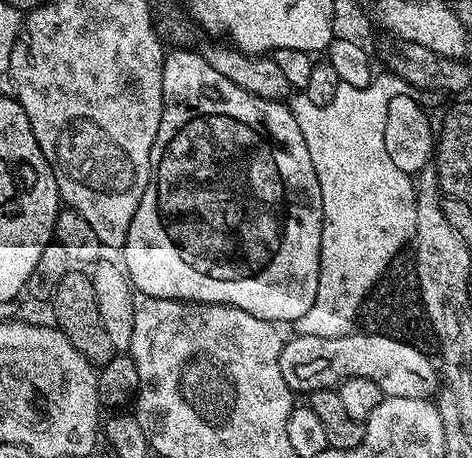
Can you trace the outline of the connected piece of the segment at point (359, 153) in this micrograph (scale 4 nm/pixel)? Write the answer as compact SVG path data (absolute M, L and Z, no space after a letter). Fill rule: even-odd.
M386 73L374 77L366 88L352 88L347 83L341 83L336 89L336 97L332 97L328 105L312 105L304 93L291 94L288 99L289 109L296 117L296 125L300 125L300 133L304 133L304 145L308 145L322 194L322 244L316 301L312 301L312 309L308 309L308 313L298 319L297 334L312 337L351 334L367 295L387 274L386 266L393 261L394 254L416 236L415 180L396 169L392 157L388 157L388 149L384 149L384 121L388 113L388 101L400 93L399 88L390 87L390 83L391 76Z

